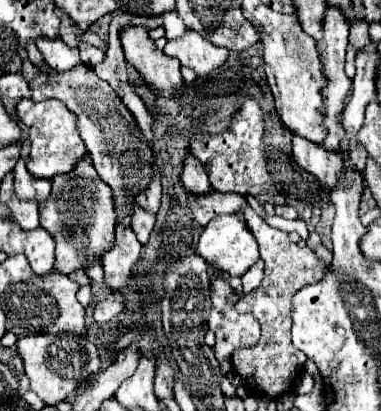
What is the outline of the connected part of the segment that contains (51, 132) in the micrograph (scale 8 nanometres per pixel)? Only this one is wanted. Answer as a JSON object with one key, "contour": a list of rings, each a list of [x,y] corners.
{"contour":[[[21,100],[17,104],[19,120],[29,128],[31,138],[31,160],[27,162],[27,170],[39,178],[53,178],[59,172],[71,172],[79,158],[87,154],[85,144],[77,132],[75,114],[59,100]]]}

